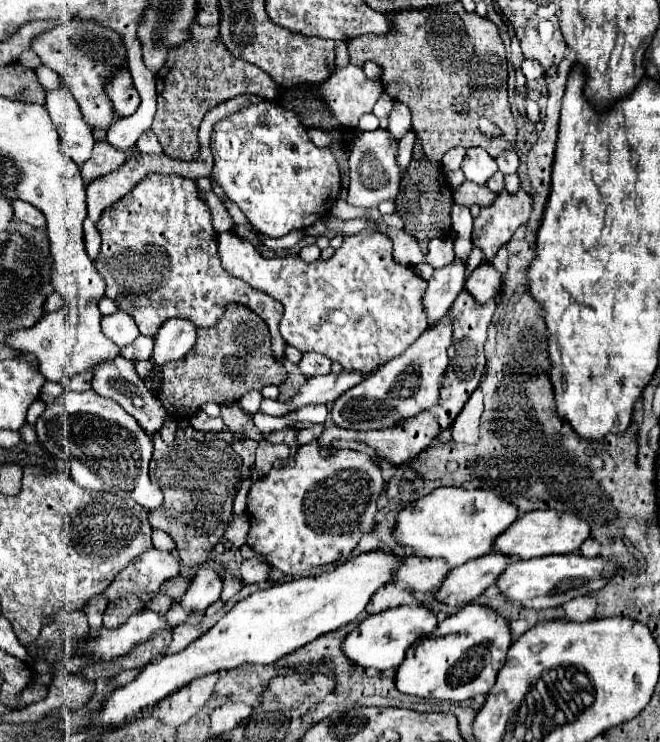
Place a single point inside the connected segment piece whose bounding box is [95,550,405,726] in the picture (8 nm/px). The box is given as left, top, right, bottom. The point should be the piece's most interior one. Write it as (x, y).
(274, 622)

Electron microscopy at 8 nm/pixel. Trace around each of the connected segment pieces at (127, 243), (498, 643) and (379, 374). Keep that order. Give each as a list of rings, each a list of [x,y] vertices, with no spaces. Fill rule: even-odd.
[[[149,174],[127,196],[123,196],[123,200],[117,200],[101,214],[97,230],[101,234],[101,252],[95,260],[95,268],[107,284],[105,296],[111,298],[119,310],[135,318],[141,334],[153,338],[161,324],[173,316],[183,316],[187,320],[193,320],[193,324],[199,328],[209,328],[223,314],[227,304],[243,304],[265,320],[271,332],[271,350],[275,362],[285,362],[287,344],[279,334],[283,306],[265,292],[255,290],[247,282],[231,276],[221,266],[217,254],[217,232],[211,224],[211,212],[209,206],[199,198],[199,188],[195,180],[187,180],[181,176]]]
[[[467,604],[457,614],[447,616],[431,636],[407,650],[395,684],[403,694],[449,702],[463,702],[477,694],[485,696],[505,664],[511,642],[511,628],[503,616],[489,606]]]
[[[449,310],[441,320],[431,324],[401,356],[397,356],[395,360],[389,360],[387,364],[379,366],[361,384],[357,384],[355,388],[349,388],[339,400],[335,400],[335,404],[331,408],[333,422],[337,426],[349,428],[349,430],[383,430],[383,428],[391,428],[391,426],[399,424],[401,420],[413,418],[413,416],[421,414],[423,410],[435,406],[439,402],[439,388],[443,386],[445,370],[449,366],[447,350],[453,344],[451,340],[453,340],[453,322],[451,322],[451,310]]]

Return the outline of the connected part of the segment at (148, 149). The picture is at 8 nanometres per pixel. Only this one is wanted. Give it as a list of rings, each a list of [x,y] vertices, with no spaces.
[[[151,130],[145,132],[145,134],[137,140],[137,148],[139,148],[141,154],[161,154],[161,152],[163,152],[159,140],[155,138],[155,134],[153,134]]]

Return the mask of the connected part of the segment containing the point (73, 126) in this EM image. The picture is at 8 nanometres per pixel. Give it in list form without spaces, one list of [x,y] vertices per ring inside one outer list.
[[[61,80],[61,86],[57,90],[47,92],[45,106],[59,130],[61,146],[65,146],[67,156],[73,158],[79,166],[87,162],[93,146],[91,130],[83,122],[79,106],[71,96],[71,90],[67,88],[65,80]]]

